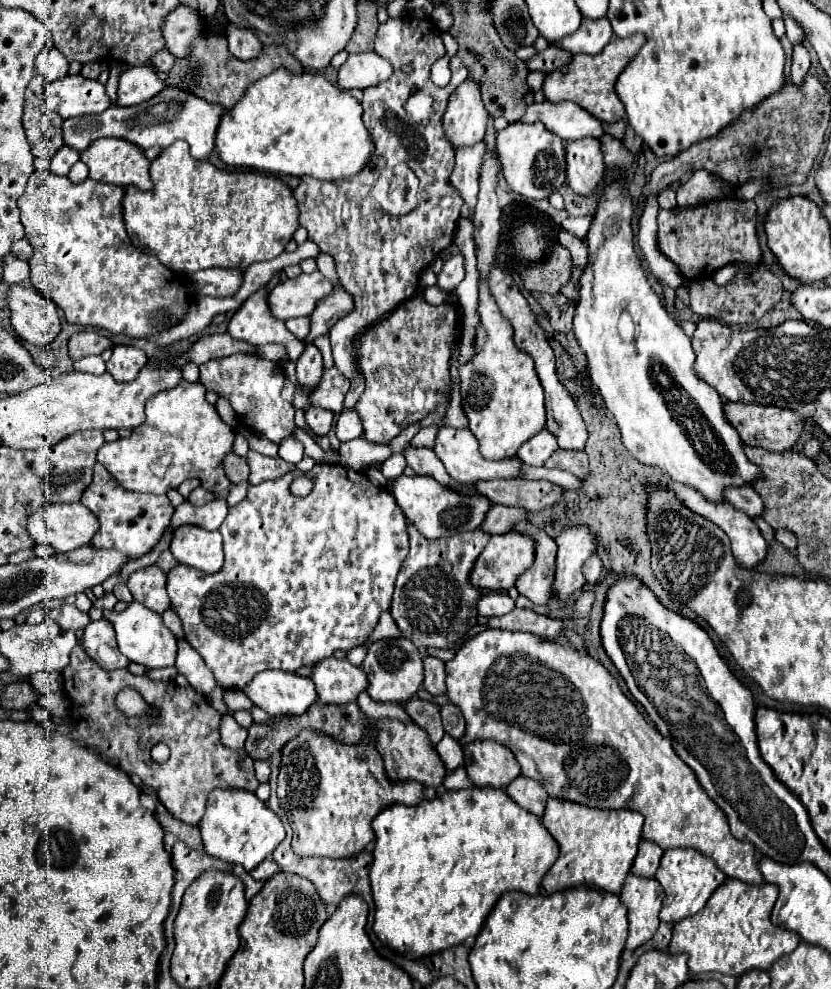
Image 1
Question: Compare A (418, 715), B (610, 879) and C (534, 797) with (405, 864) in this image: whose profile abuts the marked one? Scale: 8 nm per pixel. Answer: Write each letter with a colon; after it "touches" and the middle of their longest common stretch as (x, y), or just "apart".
A: apart
B: touches (558, 851)
C: touches (519, 805)

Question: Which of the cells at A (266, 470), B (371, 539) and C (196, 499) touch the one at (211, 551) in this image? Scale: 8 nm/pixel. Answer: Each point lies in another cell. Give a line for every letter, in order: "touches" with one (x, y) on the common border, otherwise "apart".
A: apart
B: touches (202, 570)
C: apart

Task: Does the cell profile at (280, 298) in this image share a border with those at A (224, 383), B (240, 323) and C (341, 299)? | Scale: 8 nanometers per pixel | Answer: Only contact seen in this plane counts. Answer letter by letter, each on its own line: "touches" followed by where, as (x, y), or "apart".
A: apart
B: touches (271, 311)
C: touches (322, 301)

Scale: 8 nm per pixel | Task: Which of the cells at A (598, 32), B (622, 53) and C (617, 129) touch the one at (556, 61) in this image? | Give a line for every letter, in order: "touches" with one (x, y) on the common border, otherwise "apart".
A: touches (564, 49)
B: touches (562, 66)
C: apart

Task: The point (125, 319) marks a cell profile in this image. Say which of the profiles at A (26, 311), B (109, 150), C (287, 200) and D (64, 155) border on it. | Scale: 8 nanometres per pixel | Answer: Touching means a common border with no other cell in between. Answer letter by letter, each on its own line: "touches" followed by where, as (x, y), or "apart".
A: touches (47, 298)
B: touches (106, 182)
C: touches (139, 246)
D: touches (57, 174)

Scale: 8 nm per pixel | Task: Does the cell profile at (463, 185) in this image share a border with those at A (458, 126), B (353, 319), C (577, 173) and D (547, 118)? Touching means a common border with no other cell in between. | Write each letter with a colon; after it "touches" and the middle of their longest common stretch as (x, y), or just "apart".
A: touches (469, 146)
B: touches (451, 181)
C: apart
D: apart

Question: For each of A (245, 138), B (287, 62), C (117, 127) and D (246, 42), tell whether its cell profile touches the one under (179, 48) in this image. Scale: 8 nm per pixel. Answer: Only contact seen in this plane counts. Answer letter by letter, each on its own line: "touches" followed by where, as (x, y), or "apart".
A: apart
B: touches (192, 44)
C: apart
D: apart

